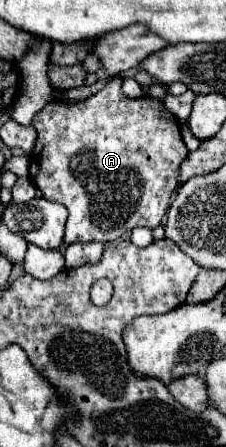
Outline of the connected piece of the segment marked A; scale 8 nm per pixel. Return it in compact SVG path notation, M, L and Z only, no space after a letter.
M114 76L98 94L86 100L48 102L32 120L38 140L30 156L30 180L42 190L46 200L60 202L68 208L64 246L74 242L116 242L136 226L160 226L170 206L170 196L178 186L178 168L188 156L188 148L182 142L176 116L172 116L160 100L126 98L120 86L122 78Z

